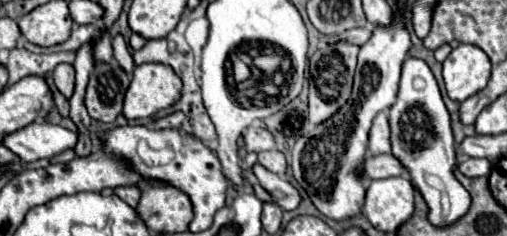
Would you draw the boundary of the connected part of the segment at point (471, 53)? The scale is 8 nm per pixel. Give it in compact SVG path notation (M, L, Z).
M458 45L444 61L442 75L448 97L462 103L486 87L490 79L490 59L476 45Z

